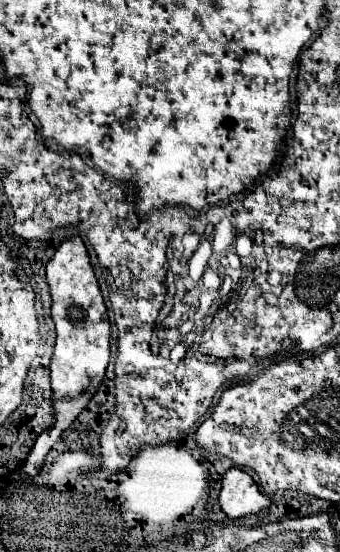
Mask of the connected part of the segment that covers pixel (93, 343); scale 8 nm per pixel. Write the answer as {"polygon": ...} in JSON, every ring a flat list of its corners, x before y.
{"polygon":[[81,237,67,239,57,247,53,259,47,263,47,281,53,297,51,319,57,327,55,353,49,365,53,403,57,407,53,411,53,425,37,437,23,467,19,469,19,473,31,477,41,471,45,455,61,439,61,433,75,421,75,417,87,407,97,387,103,383,109,363,109,319,105,315,107,307,103,303,99,283]]}

